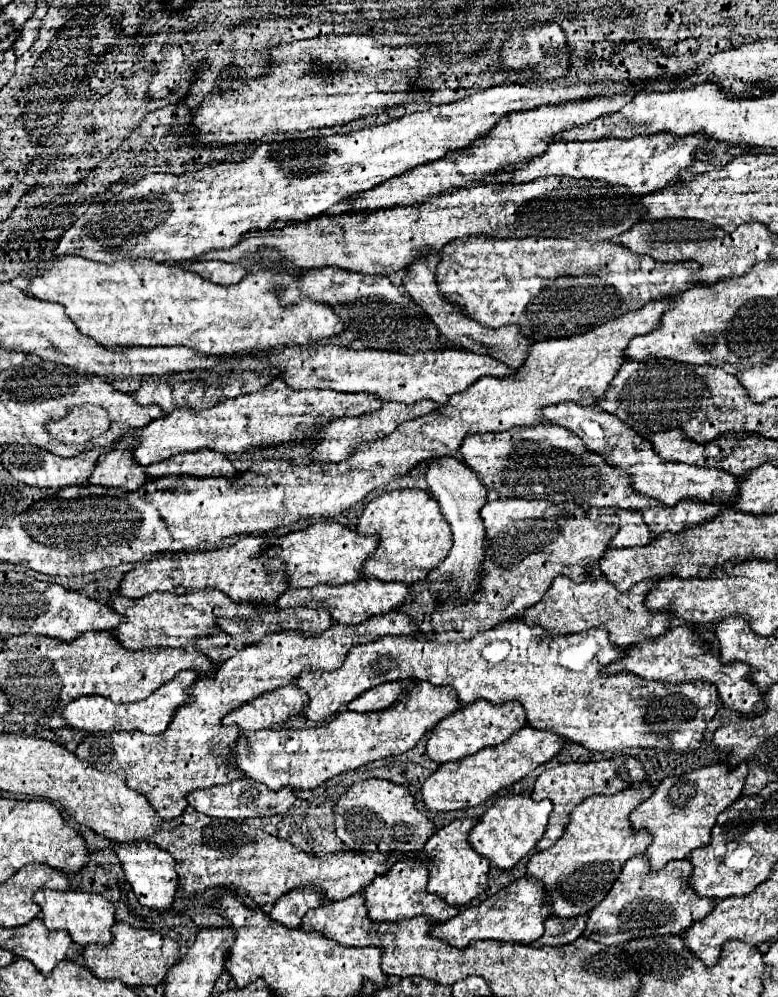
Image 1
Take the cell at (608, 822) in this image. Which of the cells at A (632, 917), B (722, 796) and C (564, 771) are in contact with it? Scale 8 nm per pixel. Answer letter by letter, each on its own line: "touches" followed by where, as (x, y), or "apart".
A: touches (615, 880)
B: touches (643, 828)
C: touches (581, 802)

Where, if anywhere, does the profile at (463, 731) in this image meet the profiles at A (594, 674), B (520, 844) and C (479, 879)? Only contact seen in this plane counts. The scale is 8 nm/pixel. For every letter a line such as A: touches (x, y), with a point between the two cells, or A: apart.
A: touches (500, 704)
B: apart
C: apart

